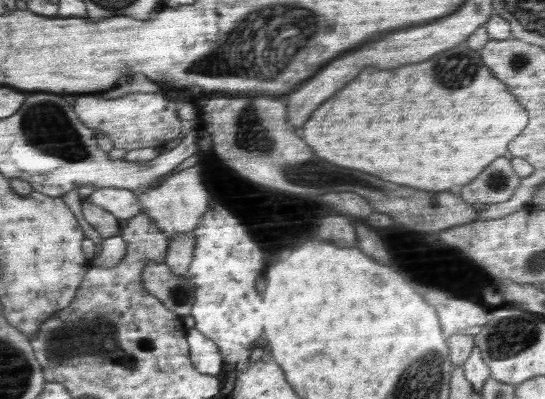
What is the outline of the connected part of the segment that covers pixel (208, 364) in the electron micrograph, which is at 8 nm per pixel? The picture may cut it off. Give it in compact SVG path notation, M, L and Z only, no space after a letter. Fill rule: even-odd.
M195 328L188 329L186 339L189 345L189 359L193 367L201 374L217 376L223 367L223 358L219 354L217 344Z

